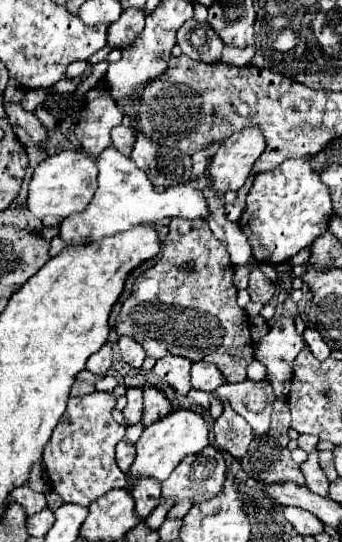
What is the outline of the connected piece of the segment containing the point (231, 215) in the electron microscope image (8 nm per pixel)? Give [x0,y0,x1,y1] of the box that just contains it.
[224,172,256,222]

